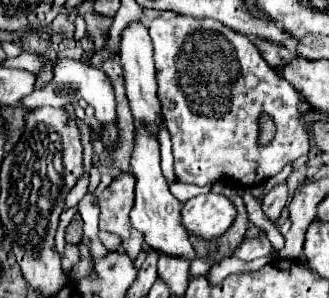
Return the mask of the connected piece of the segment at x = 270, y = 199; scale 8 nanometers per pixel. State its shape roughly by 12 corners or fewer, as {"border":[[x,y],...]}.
{"border":[[286,182],[274,186],[262,200],[262,210],[278,220],[286,196]]}

